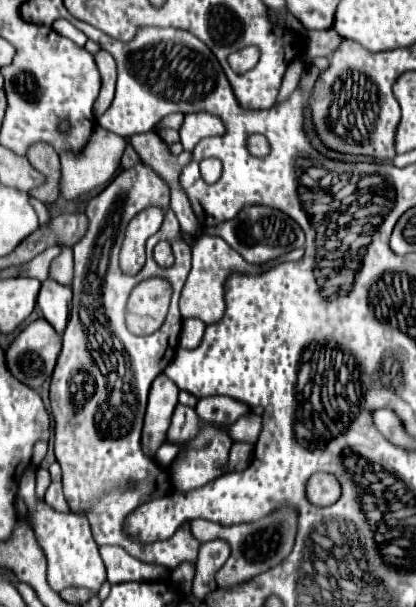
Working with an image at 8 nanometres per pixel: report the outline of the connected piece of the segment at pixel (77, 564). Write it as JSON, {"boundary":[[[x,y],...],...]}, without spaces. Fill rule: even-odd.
{"boundary":[[[33,465],[25,471],[25,475],[21,479],[19,495],[25,499],[25,505],[29,507],[29,513],[33,517],[35,537],[47,555],[49,585],[55,591],[63,591],[67,587],[87,587],[93,591],[99,591],[101,583],[105,581],[105,567],[103,567],[101,555],[97,551],[97,543],[93,541],[87,517],[73,513],[73,511],[59,513],[59,511],[51,509],[45,501],[37,501],[37,497],[35,497],[35,467]]]}

